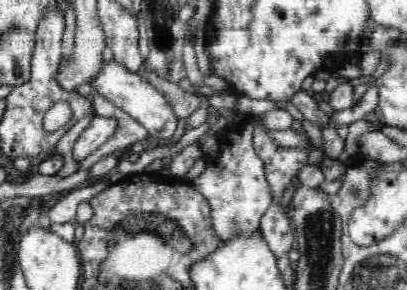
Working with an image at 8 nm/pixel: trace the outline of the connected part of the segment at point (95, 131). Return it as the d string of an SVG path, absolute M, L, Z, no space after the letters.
M95 115L74 143L73 159L75 163L80 163L86 157L90 157L115 134L117 127L118 122L113 117Z

